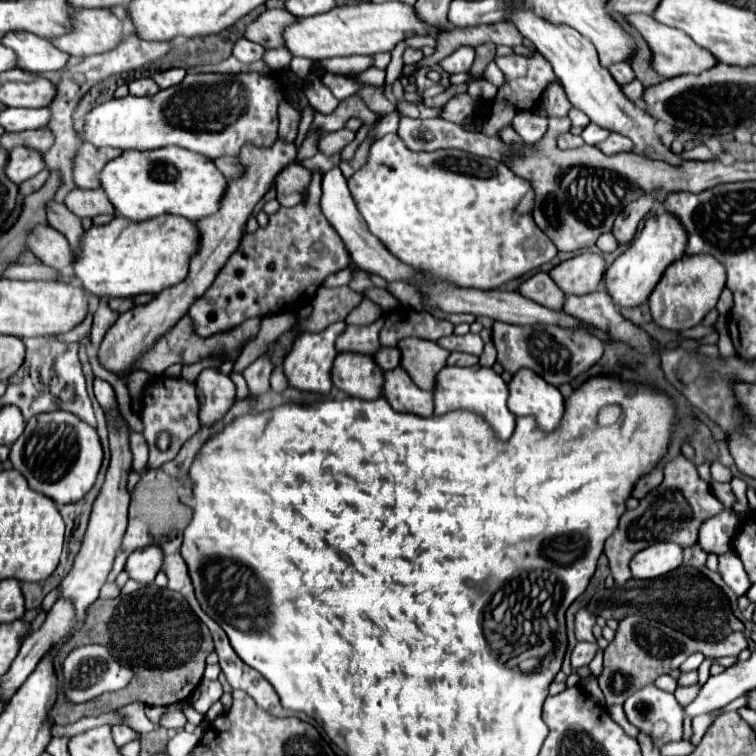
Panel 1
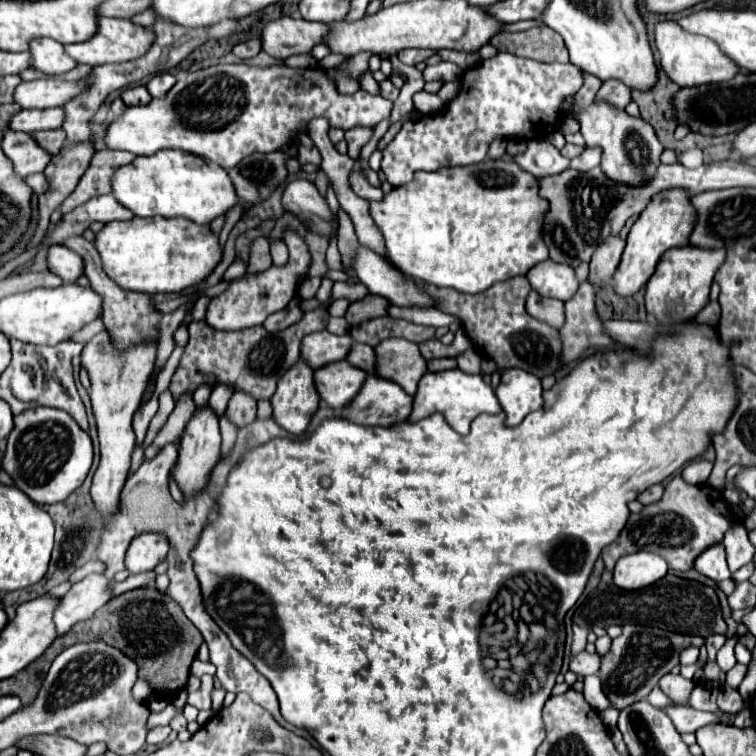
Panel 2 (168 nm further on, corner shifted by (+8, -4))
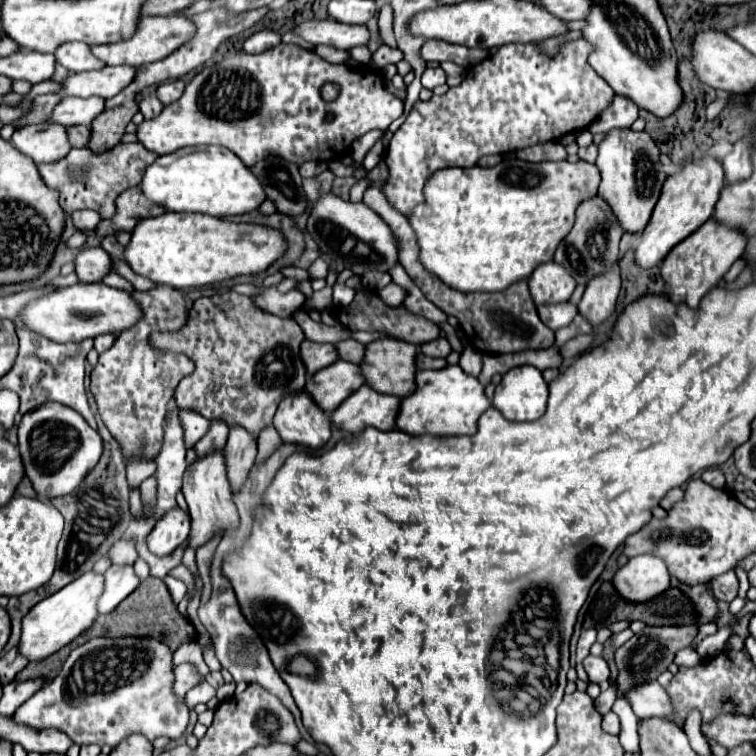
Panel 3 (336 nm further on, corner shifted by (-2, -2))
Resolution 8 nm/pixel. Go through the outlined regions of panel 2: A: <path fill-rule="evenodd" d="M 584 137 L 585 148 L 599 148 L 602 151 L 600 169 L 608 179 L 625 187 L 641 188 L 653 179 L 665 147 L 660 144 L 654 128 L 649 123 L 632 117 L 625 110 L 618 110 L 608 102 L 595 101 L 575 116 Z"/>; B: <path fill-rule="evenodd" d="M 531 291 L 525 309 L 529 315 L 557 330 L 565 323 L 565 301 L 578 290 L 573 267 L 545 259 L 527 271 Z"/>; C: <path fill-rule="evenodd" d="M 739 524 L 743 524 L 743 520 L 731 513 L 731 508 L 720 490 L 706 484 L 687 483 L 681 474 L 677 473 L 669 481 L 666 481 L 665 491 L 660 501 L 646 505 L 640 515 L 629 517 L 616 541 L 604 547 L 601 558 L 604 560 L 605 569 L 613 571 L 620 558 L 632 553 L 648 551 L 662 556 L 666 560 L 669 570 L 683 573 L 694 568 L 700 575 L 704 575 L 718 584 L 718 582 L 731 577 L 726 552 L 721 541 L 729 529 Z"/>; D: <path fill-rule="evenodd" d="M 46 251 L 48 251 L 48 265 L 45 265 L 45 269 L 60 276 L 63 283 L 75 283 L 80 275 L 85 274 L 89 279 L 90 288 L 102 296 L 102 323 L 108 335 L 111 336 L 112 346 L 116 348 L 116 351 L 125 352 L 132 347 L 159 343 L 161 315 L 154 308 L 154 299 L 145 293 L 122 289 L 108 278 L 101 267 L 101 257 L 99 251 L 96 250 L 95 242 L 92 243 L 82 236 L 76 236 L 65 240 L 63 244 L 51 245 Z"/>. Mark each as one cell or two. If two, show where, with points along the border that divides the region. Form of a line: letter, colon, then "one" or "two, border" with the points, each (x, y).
A: one
B: two, border (531, 290), (535, 290), (544, 297), (558, 298), (564, 302)
C: two, border (720, 544), (713, 543), (704, 550), (695, 559), (694, 567)
D: two, border (63, 244), (71, 248), (83, 261), (84, 273)

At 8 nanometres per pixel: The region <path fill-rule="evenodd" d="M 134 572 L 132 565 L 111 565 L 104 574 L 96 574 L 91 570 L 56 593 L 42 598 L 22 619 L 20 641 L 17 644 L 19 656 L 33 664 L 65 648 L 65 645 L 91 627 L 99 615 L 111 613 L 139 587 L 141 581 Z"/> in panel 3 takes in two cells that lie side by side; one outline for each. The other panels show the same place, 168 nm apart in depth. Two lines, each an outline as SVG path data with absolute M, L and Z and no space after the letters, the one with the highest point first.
M111 565L103 574L103 591L97 601L99 615L111 613L141 583L133 566Z
M91 570L56 593L42 598L22 619L20 641L17 644L19 656L33 664L35 661L46 660L65 648L65 645L91 627L99 617L97 601L102 591L103 574L96 574Z

